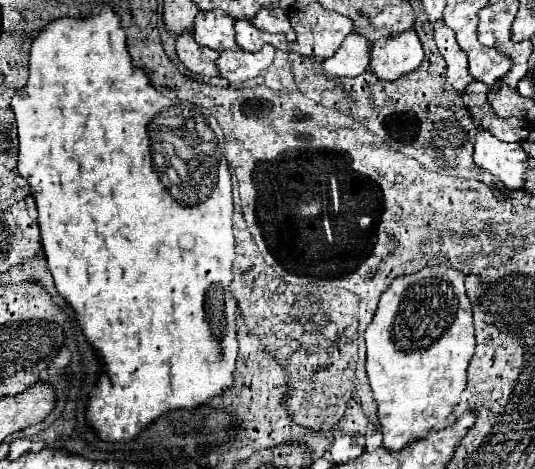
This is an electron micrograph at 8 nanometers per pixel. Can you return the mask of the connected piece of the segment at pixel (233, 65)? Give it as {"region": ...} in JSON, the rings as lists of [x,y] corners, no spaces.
{"region":[[[266,44],[260,52],[232,52],[232,50],[224,50],[220,52],[218,58],[218,68],[220,68],[220,76],[226,78],[230,84],[240,84],[246,80],[254,80],[258,78],[264,70],[270,68],[272,60],[274,60],[274,46]]]}

